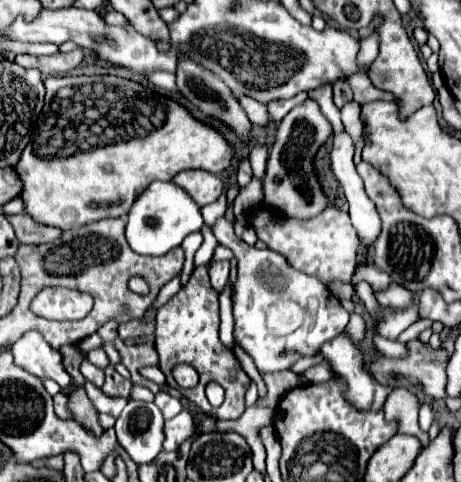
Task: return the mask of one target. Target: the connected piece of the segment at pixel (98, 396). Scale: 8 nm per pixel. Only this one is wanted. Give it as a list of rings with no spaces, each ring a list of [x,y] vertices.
[[[86,382],[86,390],[88,390],[88,396],[94,402],[94,406],[100,412],[106,412],[106,414],[112,414],[112,416],[120,416],[120,412],[128,404],[126,398],[108,398],[108,394],[104,394],[102,388],[98,388],[92,382]]]

